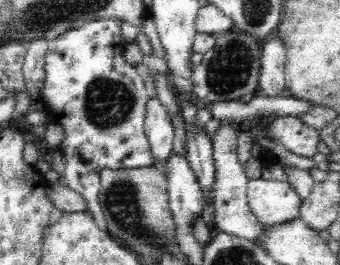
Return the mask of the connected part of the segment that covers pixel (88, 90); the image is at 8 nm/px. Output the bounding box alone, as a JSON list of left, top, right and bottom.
[43,18,153,230]

